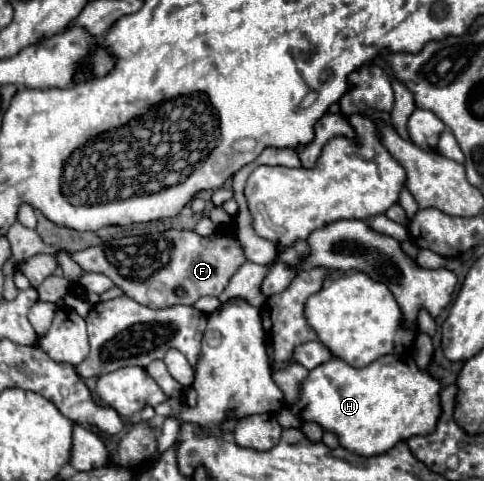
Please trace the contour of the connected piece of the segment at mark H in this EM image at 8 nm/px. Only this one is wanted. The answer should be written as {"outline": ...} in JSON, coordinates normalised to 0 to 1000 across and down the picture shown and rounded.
{"outline":[[[789,738],[748,767],[686,742],[636,775],[620,796],[616,834],[591,846],[624,875],[657,879],[669,896],[690,900],[711,933],[769,950],[851,904],[893,900],[909,867],[905,821],[909,796],[864,767],[847,738]]]}

